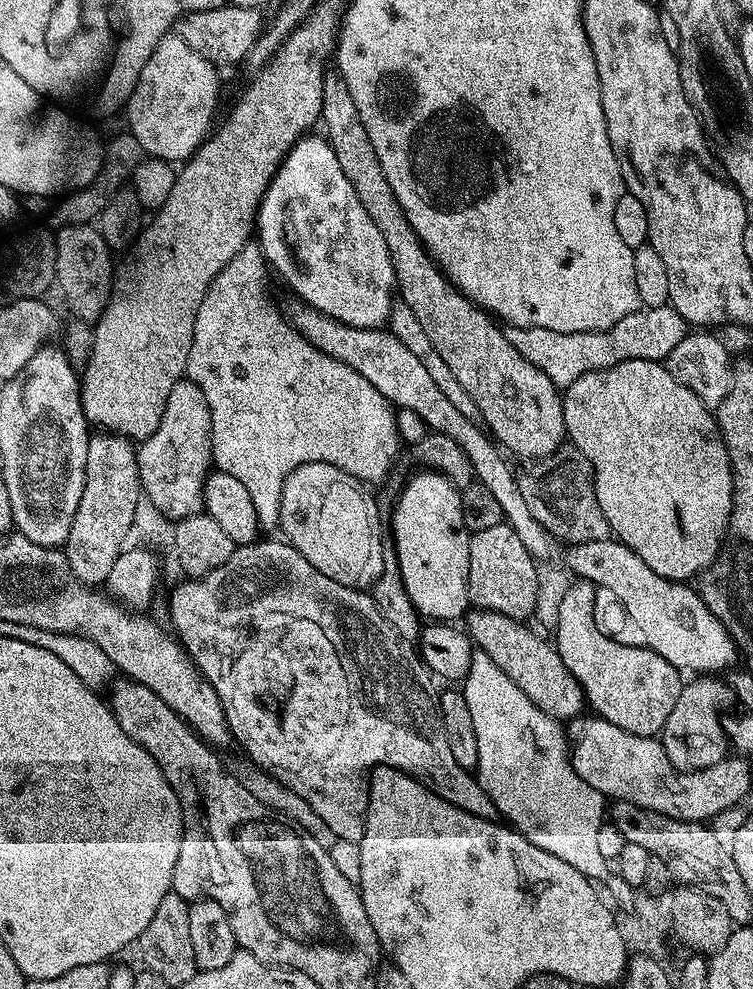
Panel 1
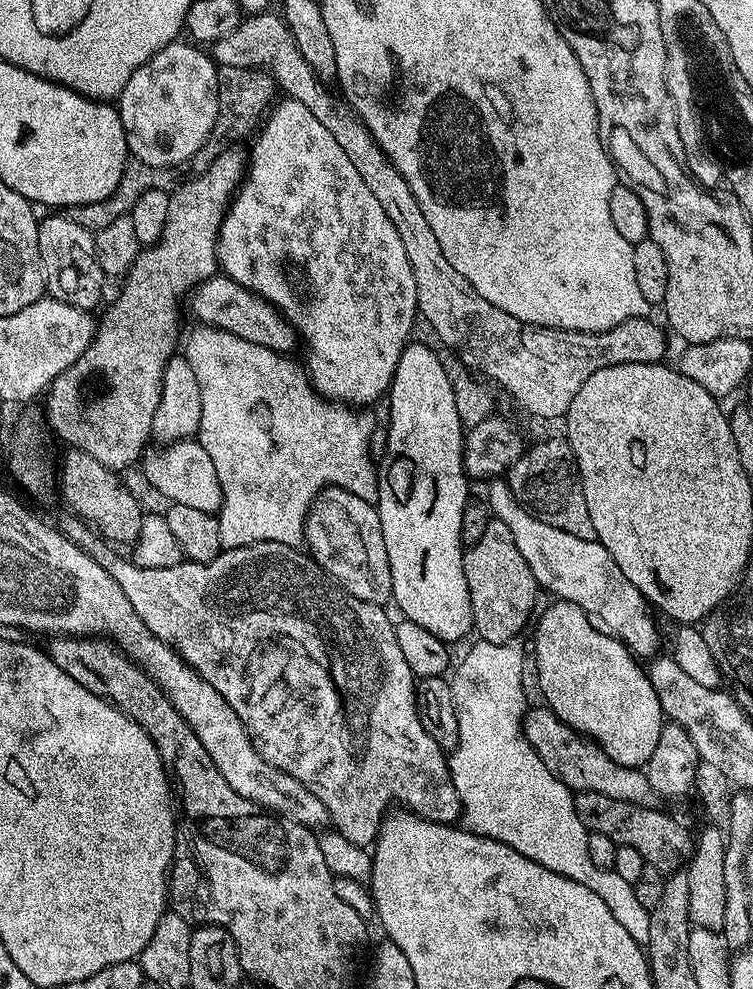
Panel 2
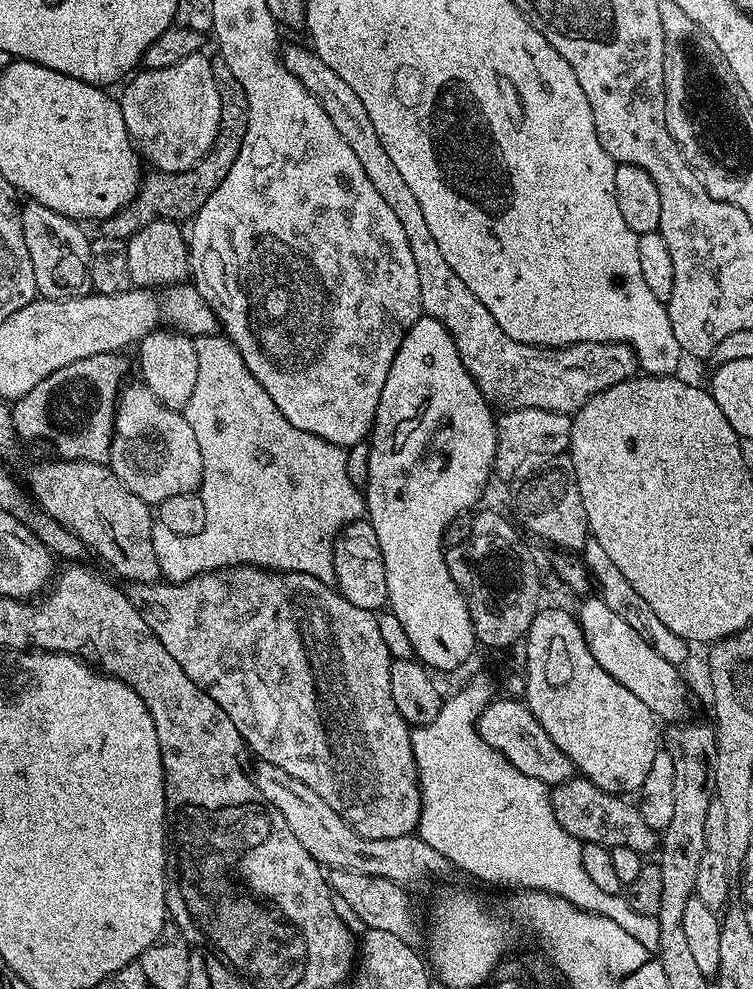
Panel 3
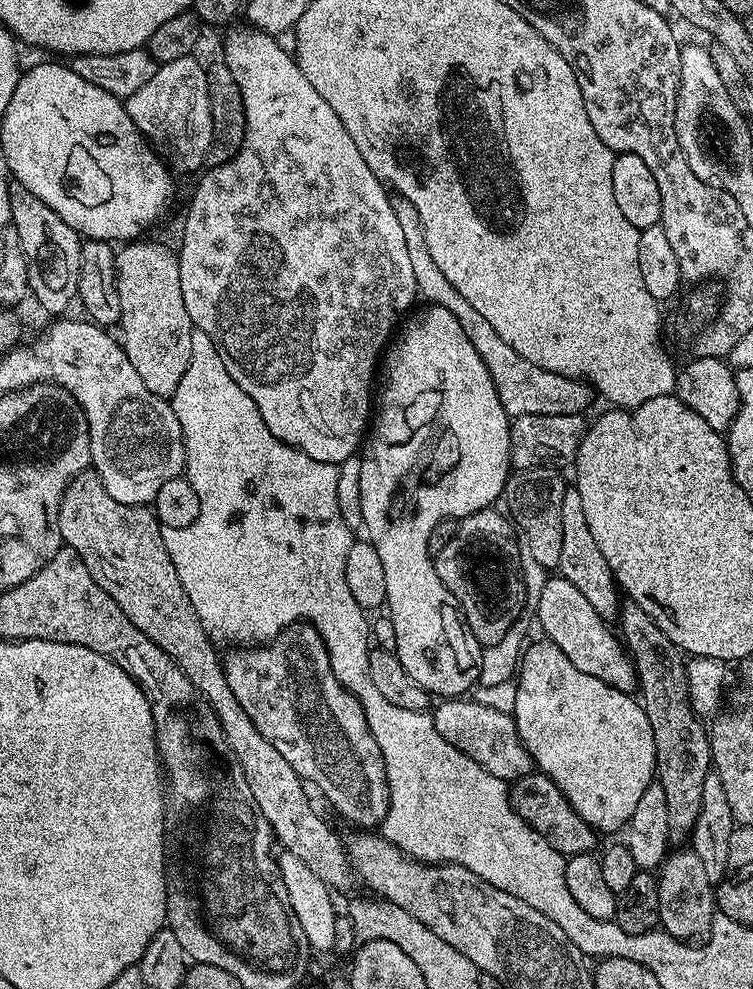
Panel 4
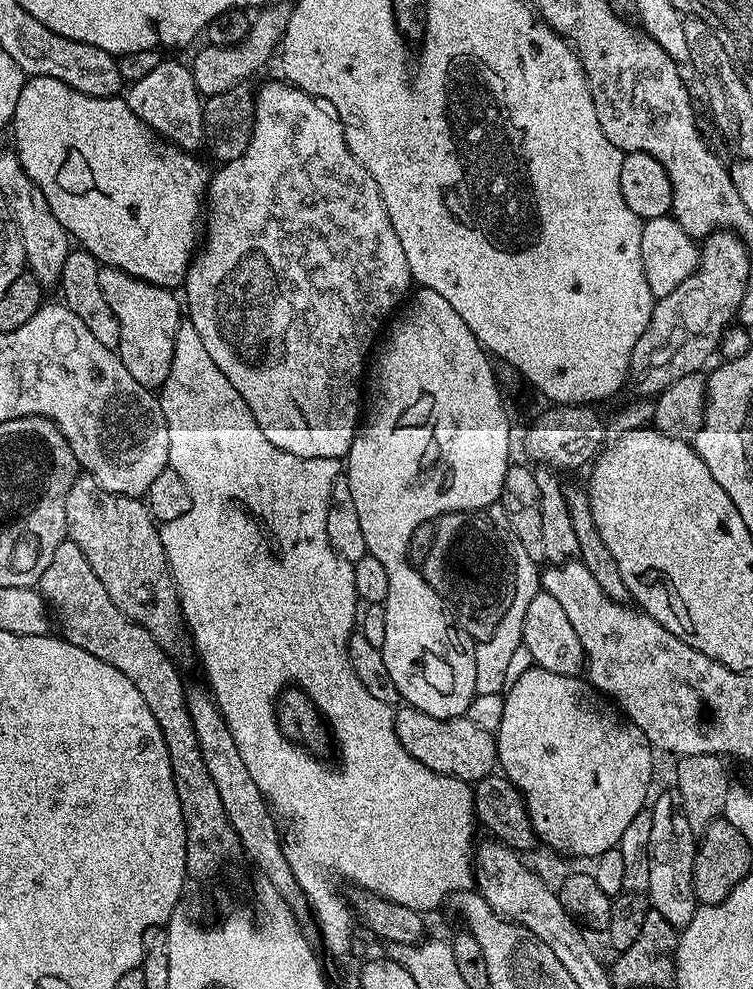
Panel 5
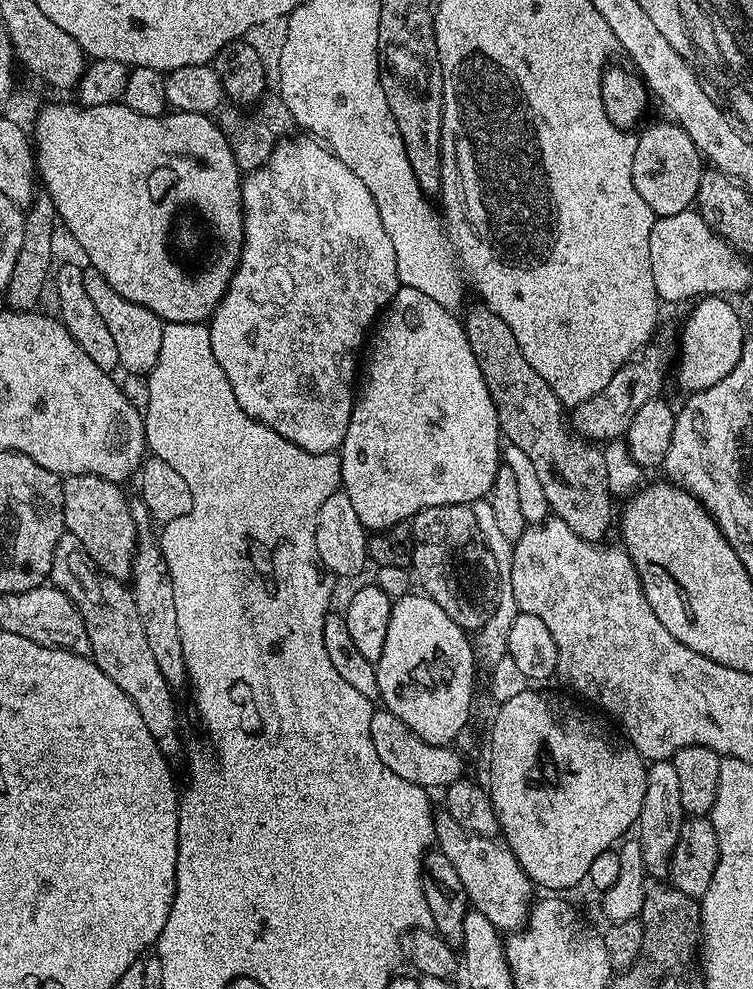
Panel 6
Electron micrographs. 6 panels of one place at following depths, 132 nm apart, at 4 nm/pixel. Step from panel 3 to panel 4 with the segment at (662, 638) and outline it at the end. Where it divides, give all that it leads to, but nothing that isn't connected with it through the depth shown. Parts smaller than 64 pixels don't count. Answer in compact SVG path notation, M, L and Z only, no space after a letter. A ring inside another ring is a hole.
M574 486L567 487L562 502L562 542L559 552L559 575L572 582L586 597L586 602L606 622L615 621L620 612L620 590L617 586L609 563L599 550L598 544L586 523L586 514L583 513L582 498Z

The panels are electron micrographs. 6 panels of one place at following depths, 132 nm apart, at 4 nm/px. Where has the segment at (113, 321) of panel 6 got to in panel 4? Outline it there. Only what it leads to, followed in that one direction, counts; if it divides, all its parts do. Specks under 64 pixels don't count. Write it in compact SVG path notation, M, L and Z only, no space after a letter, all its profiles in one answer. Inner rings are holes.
M141 238L123 245L116 252L116 285L120 307L119 335L130 366L138 370L150 394L170 398L190 366L190 338L193 323L182 302L180 258L164 244Z

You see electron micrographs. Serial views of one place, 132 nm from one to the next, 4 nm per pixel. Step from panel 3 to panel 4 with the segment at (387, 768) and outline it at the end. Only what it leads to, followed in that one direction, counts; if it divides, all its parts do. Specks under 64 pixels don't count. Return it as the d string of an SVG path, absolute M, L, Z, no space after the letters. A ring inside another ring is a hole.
M301 622L279 632L275 640L265 643L263 646L244 646L230 652L232 653L229 656L225 655L222 660L226 682L230 682L230 690L234 690L234 698L238 698L238 706L242 706L242 710L246 710L246 714L250 718L250 722L254 722L258 734L262 734L262 738L266 738L266 742L270 742L270 746L274 746L274 750L278 750L278 754L282 754L282 758L286 758L286 762L290 762L290 766L294 766L294 770L299 774L301 780L307 782L313 789L316 787L332 803L332 808L338 815L345 816L352 824L361 824L364 827L361 829L375 829L372 827L375 824L377 827L388 812L388 779L384 769L384 759L378 750L378 742L374 742L374 734L370 734L360 701L352 693L346 691L334 678L328 651L324 645L324 639L320 637L319 630L307 622Z

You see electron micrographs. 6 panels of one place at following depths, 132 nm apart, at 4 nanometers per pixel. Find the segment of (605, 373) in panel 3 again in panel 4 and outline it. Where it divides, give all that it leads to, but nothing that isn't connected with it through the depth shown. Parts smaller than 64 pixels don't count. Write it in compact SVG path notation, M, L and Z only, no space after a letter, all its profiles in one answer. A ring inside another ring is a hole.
M399 194L392 196L392 205L398 223L402 226L402 234L406 238L406 251L410 257L410 267L414 269L414 282L419 299L450 310L450 314L454 314L454 318L462 322L462 330L466 330L466 338L470 338L474 350L478 350L478 358L486 362L486 370L490 370L494 390L498 390L498 398L508 411L509 417L515 418L526 414L579 416L587 413L588 403L591 402L592 396L594 397L593 389L583 380L554 374L550 370L542 370L542 366L534 366L534 362L526 362L526 358L522 358L522 354L514 350L514 346L507 344L503 338L498 338L494 326L490 326L490 322L486 322L486 318L482 318L482 314L478 314L478 310L474 310L474 306L470 306L470 302L466 302L466 298L462 298L462 294L458 294L458 290L450 286L446 274L438 270L430 250L426 248L426 238L422 230L422 222L418 218L418 210L414 210L410 201Z

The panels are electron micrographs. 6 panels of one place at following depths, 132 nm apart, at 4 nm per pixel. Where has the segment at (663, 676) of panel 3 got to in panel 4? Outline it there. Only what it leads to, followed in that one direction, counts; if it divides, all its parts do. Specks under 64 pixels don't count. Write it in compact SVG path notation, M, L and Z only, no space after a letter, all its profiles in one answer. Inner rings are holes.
M552 574L547 577L539 596L535 597L536 620L540 623L543 635L582 670L610 686L629 694L638 688L636 665L628 655L625 645L615 631L608 632L609 625L586 602L586 597L564 576Z

